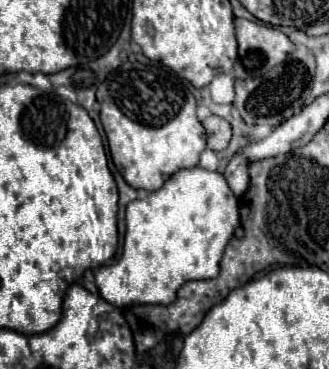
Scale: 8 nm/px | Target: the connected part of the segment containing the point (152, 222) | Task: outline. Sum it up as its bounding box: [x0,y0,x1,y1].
[94,167,240,305]

